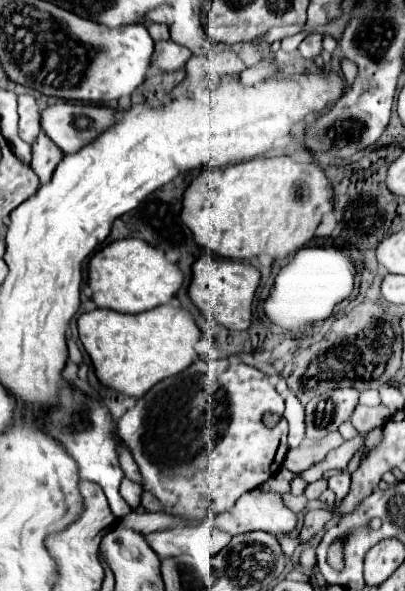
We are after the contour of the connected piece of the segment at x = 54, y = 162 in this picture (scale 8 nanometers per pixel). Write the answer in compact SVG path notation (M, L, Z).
M43 131L37 135L33 147L33 161L31 161L31 169L37 173L41 185L51 181L51 175L55 171L55 167L59 165L59 161L63 159L63 151L59 151L59 147L55 147L55 143L51 143L51 139L47 139L47 135L43 135Z

